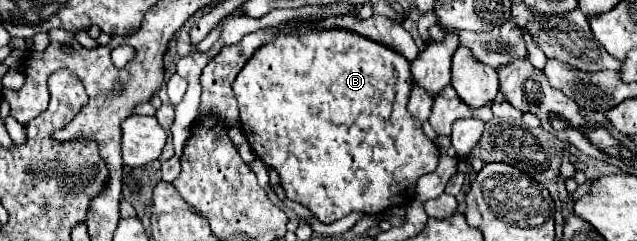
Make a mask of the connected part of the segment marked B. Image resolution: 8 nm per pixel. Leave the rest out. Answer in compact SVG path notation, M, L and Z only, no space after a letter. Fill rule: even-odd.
M312 22L290 28L260 46L232 86L240 108L240 126L254 154L280 174L286 196L310 208L324 224L336 222L350 212L382 214L390 206L408 206L414 200L416 180L432 172L440 156L438 148L422 132L422 126L412 122L406 110L412 92L410 62L400 52L352 30L320 30Z

